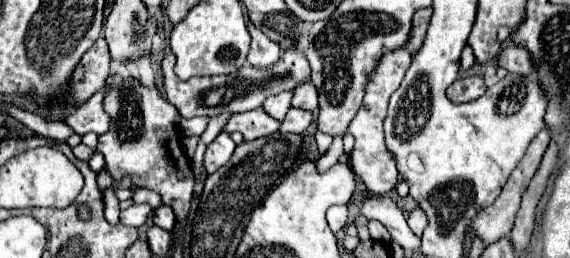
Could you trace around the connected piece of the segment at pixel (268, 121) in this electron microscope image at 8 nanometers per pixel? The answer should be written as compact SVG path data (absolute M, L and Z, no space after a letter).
M257 107L257 109L253 109L253 111L233 115L233 117L229 119L229 123L225 125L225 131L229 131L229 133L241 131L243 137L245 137L247 141L251 141L251 139L257 139L257 137L261 137L261 135L269 135L269 133L277 131L279 125L281 125L281 123L279 123L277 119L269 117L263 107Z

